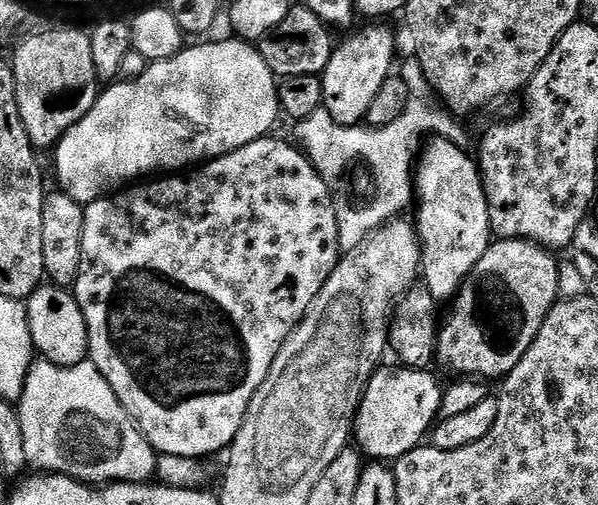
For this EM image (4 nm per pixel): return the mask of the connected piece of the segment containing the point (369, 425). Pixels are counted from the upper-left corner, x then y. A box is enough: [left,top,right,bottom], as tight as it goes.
[353,367,443,463]

